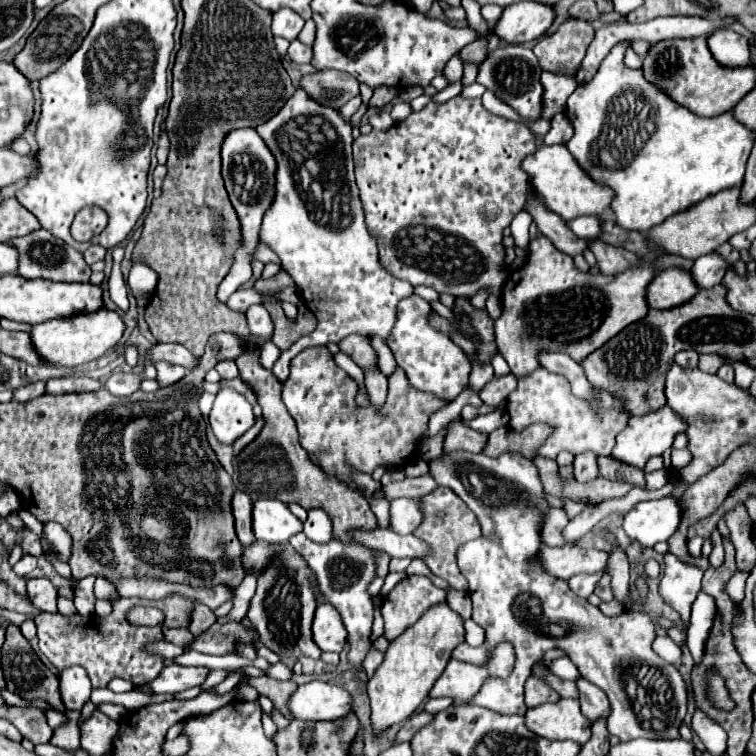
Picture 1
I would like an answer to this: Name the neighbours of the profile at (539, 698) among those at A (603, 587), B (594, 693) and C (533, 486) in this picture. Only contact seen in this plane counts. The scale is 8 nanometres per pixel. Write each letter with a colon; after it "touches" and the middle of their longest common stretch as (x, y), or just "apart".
A: apart
B: apart
C: touches (524, 690)

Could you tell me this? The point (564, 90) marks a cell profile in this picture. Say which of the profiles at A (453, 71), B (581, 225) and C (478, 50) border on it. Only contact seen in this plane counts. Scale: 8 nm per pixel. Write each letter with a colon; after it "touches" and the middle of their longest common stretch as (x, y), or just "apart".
A: apart
B: apart
C: apart

